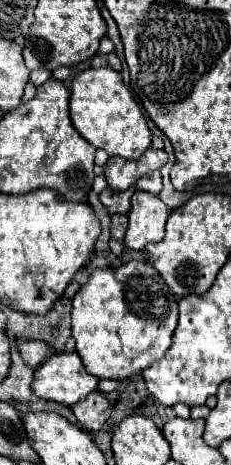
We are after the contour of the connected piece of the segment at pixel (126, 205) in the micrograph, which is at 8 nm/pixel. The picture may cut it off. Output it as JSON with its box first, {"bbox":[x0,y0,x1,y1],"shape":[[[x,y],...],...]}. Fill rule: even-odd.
{"bbox":[100,185,136,215],"shape":[[[132,185],[130,189],[126,189],[126,191],[114,191],[114,189],[110,189],[110,187],[106,187],[102,193],[100,193],[100,201],[104,203],[104,207],[108,209],[108,213],[122,213],[122,215],[126,215],[128,211],[130,211],[130,199],[132,199],[132,195],[134,195],[134,191],[136,191],[136,187]]]}

